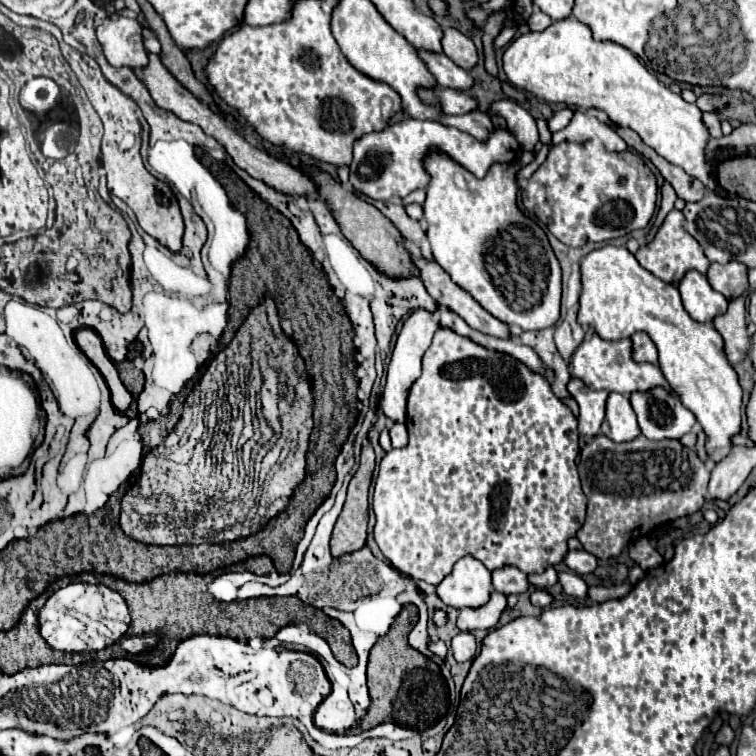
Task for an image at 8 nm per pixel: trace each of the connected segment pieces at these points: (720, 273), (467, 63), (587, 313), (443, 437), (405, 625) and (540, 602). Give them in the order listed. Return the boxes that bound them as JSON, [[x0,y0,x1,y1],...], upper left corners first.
[[706,262,748,300],[442,28,478,70],[578,246,742,454],[372,328,586,584],[352,618,456,734],[530,588,552,606]]

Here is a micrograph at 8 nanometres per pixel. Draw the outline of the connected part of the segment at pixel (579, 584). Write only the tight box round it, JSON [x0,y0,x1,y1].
[558,572,588,598]

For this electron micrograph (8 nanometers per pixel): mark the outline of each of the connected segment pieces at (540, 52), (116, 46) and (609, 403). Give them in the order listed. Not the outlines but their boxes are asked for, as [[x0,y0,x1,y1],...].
[[502,16,714,190],[96,18,146,70],[602,392,640,442]]

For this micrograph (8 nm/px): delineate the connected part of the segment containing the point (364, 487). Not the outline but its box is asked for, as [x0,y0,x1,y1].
[330,440,374,558]

